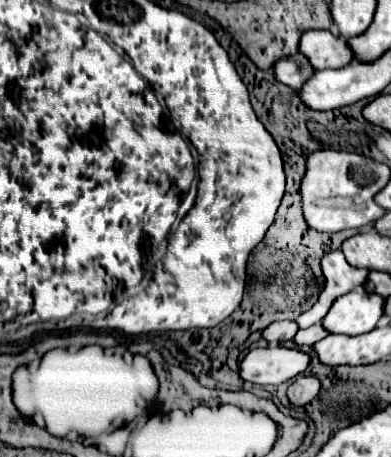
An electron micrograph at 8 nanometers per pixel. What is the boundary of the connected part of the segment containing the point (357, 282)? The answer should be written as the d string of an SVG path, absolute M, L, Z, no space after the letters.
M341 250L325 254L321 264L323 264L323 274L325 274L325 290L321 292L319 302L309 312L305 312L297 318L299 328L309 328L313 324L323 322L323 318L331 310L331 304L339 296L351 292L353 288L363 286L371 272L369 268L355 268L355 266L347 264Z

